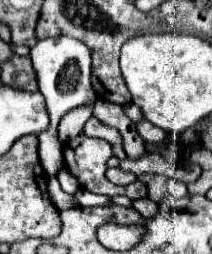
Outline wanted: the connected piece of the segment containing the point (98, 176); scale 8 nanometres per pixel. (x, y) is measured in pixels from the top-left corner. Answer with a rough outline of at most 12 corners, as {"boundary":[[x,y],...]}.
{"boundary":[[84,134],[64,144],[64,164],[80,186],[104,196],[146,198],[142,182],[106,178],[112,148]]}

